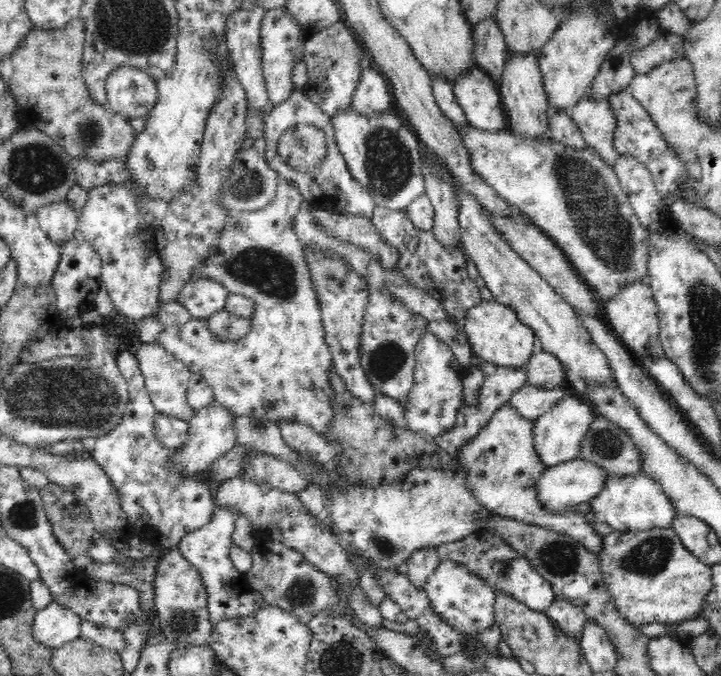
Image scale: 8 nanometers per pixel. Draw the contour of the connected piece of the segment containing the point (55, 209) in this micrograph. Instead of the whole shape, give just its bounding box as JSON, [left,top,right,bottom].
[37,200,82,245]

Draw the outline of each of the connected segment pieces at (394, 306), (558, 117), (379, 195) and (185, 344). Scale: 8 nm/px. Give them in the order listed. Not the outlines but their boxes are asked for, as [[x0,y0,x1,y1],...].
[[360,292,427,407],[547,110,588,150],[331,107,425,210],[158,180,336,436]]

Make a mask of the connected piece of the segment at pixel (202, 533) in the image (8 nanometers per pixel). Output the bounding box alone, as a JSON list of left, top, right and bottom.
[176,505,267,627]

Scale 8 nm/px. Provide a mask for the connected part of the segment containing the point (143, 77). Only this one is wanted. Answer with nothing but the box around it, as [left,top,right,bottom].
[105,64,158,119]

